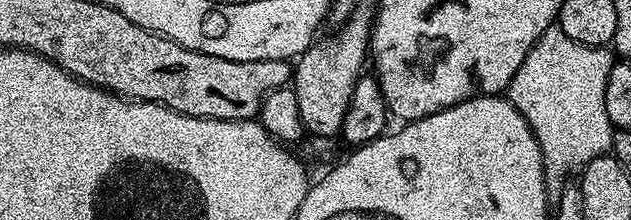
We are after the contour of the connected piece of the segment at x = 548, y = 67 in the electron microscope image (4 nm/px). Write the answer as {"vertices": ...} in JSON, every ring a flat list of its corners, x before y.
{"vertices":[[554,23,548,28,540,38,534,43,534,47,526,55,526,59,522,59,522,67,518,67,518,71,514,75,514,79,508,84,506,90,507,100,511,101,512,106,519,111,526,119,526,123,532,128,532,133,536,137,536,142,540,148,540,154,544,157,544,182,548,185,549,202,556,203,560,200,560,190,564,188,568,177,572,172,583,170,584,166,589,165,595,157,603,157,612,148,612,134,614,132,613,125,608,115,606,115,606,85,610,71,614,64,614,57,611,52,608,54,607,48,599,45,583,45,574,39,570,39,570,35,566,35,566,31,562,31,559,24]]}

